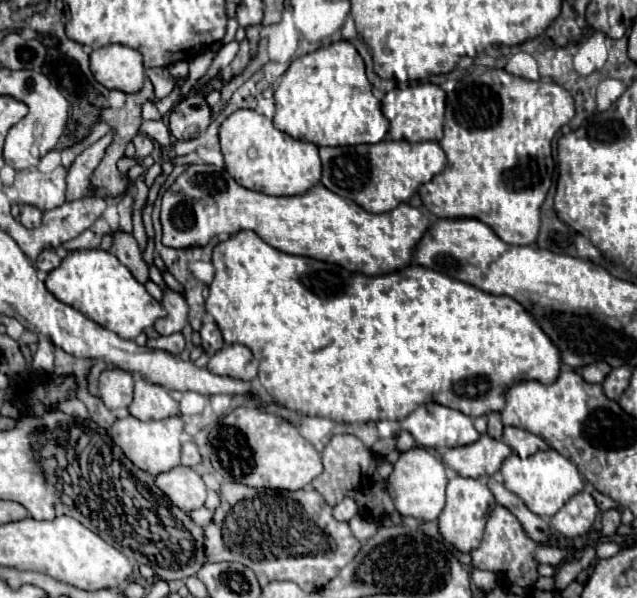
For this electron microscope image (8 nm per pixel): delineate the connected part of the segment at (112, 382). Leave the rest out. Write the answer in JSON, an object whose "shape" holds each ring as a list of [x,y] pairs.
{"shape":[[[107,370],[99,378],[99,398],[109,410],[129,408],[133,402],[133,376],[123,370]]]}

